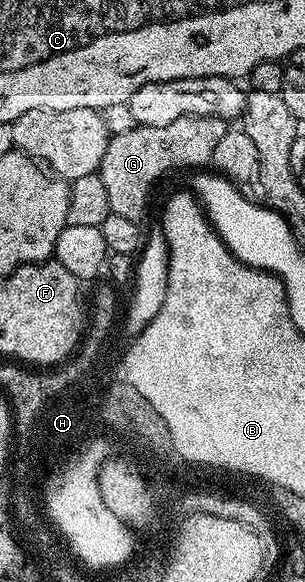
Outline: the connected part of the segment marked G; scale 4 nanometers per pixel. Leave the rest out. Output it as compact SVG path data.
M180 117L172 125L159 127L134 126L128 133L111 135L108 149L100 161L96 174L104 181L108 193L108 205L111 215L128 217L128 221L141 224L146 211L146 202L150 199L150 190L161 175L174 171L177 167L202 169L207 166L220 137L228 129L227 120L216 117Z

